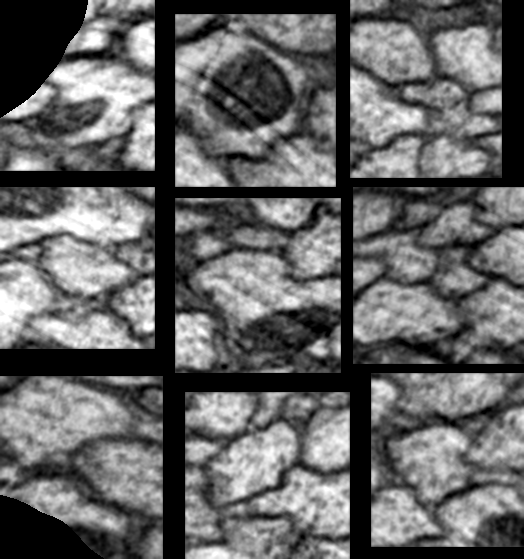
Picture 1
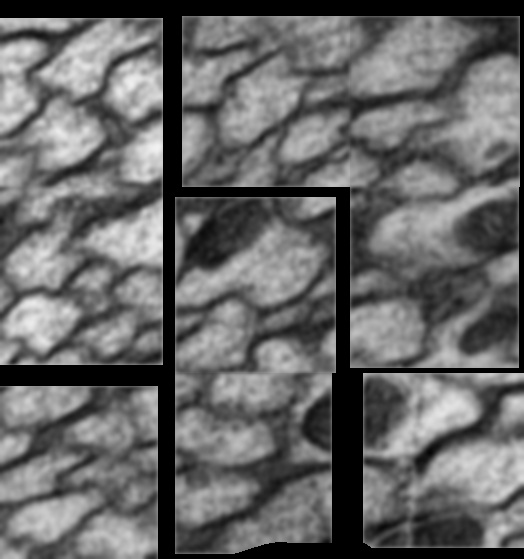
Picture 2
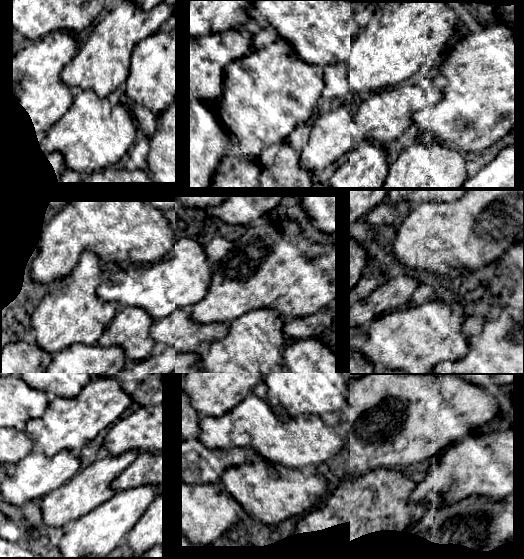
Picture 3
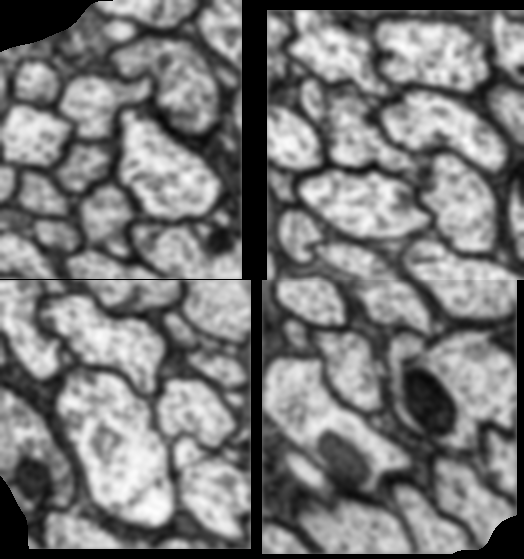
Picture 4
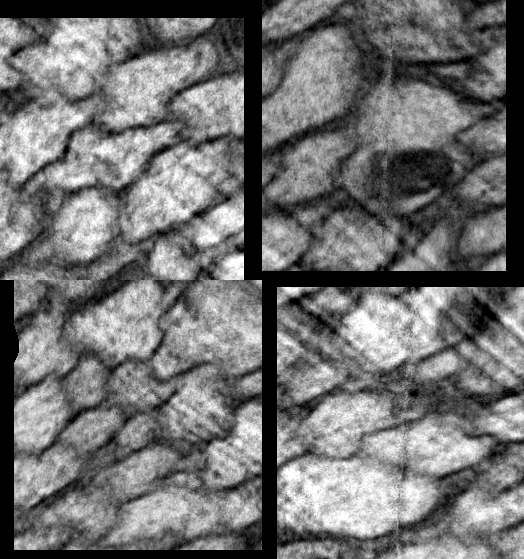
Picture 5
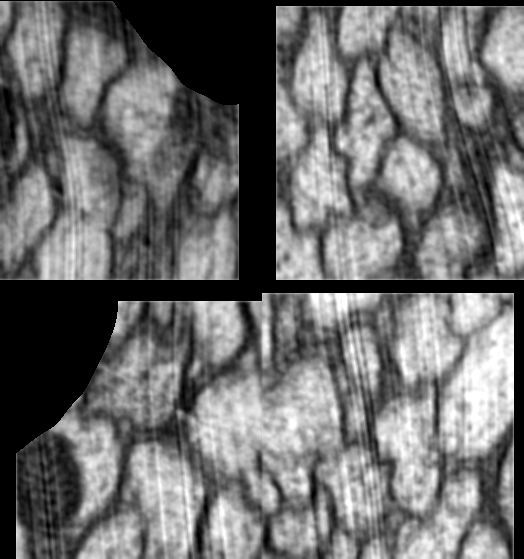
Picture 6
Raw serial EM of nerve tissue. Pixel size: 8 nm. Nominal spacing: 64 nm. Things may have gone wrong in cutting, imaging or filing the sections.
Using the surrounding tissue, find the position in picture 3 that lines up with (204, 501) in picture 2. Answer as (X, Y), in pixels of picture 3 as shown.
(284, 494)

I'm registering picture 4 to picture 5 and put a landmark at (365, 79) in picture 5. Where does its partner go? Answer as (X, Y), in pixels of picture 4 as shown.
(486, 313)

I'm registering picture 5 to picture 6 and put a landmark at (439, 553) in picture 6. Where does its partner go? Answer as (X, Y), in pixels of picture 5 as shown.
(179, 525)

